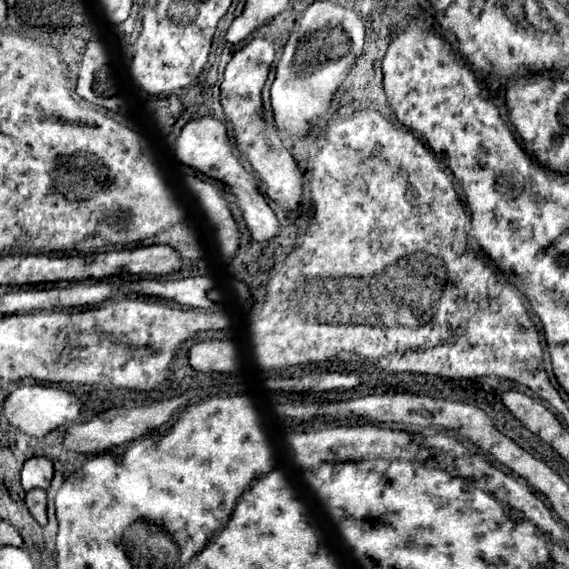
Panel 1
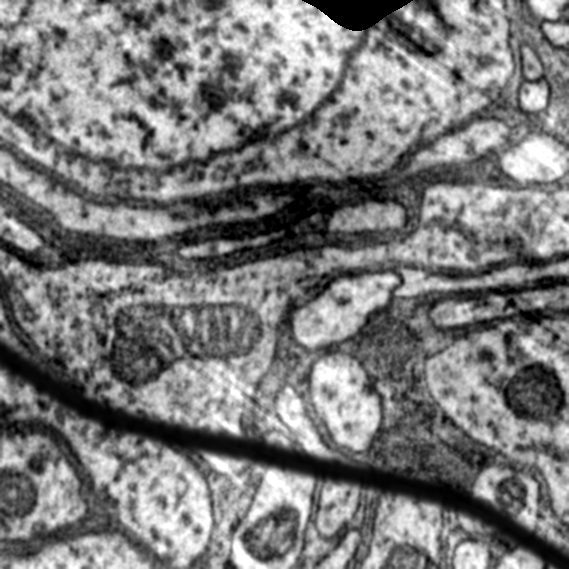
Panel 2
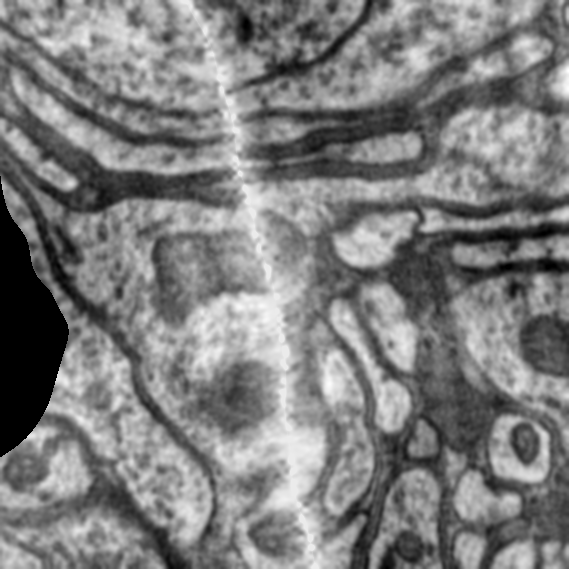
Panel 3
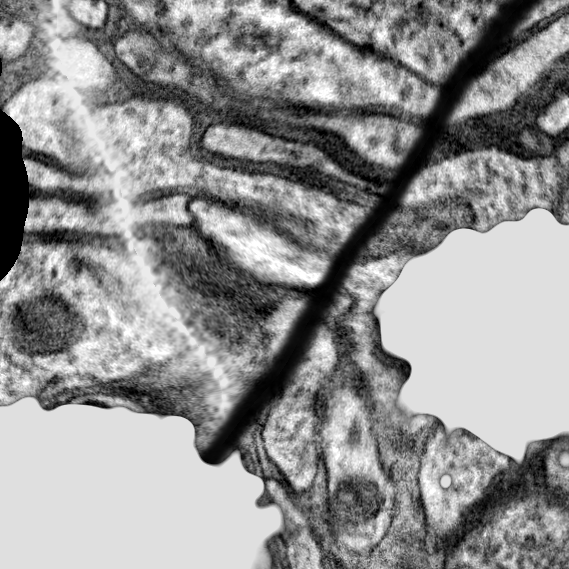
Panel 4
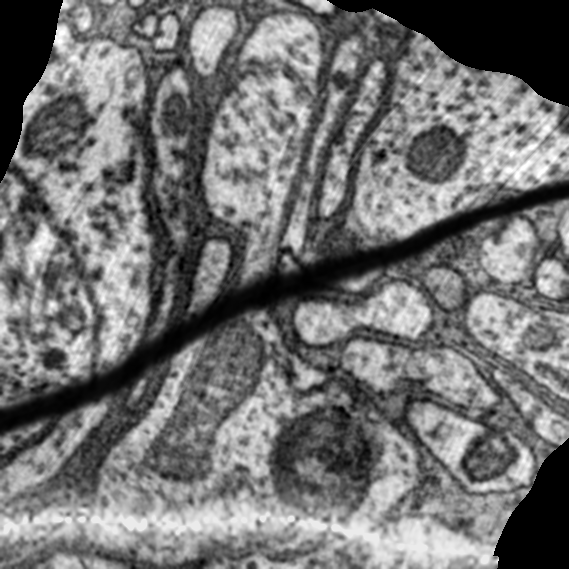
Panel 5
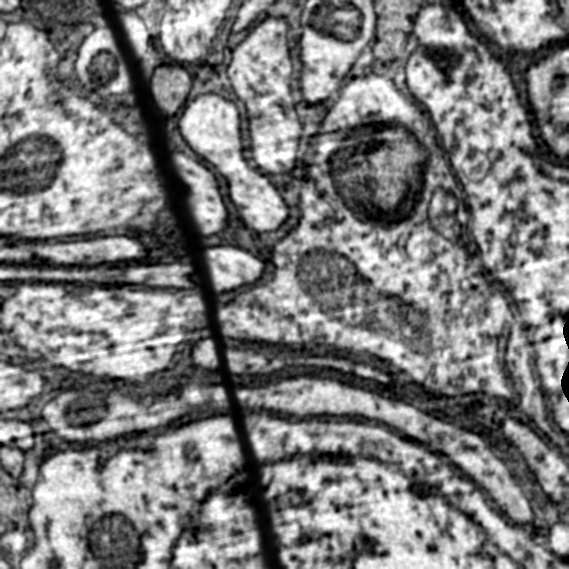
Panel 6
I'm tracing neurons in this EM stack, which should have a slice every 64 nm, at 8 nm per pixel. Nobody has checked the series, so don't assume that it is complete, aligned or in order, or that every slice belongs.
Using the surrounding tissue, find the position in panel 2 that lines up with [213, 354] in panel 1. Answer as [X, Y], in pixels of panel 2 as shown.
[386, 218]

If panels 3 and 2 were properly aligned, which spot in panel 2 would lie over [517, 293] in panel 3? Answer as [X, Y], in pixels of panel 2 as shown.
[514, 344]

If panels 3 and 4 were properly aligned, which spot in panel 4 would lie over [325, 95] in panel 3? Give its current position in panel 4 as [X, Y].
[337, 84]

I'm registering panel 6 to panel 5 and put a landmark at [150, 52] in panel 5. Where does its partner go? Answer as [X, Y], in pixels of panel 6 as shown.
[34, 451]

